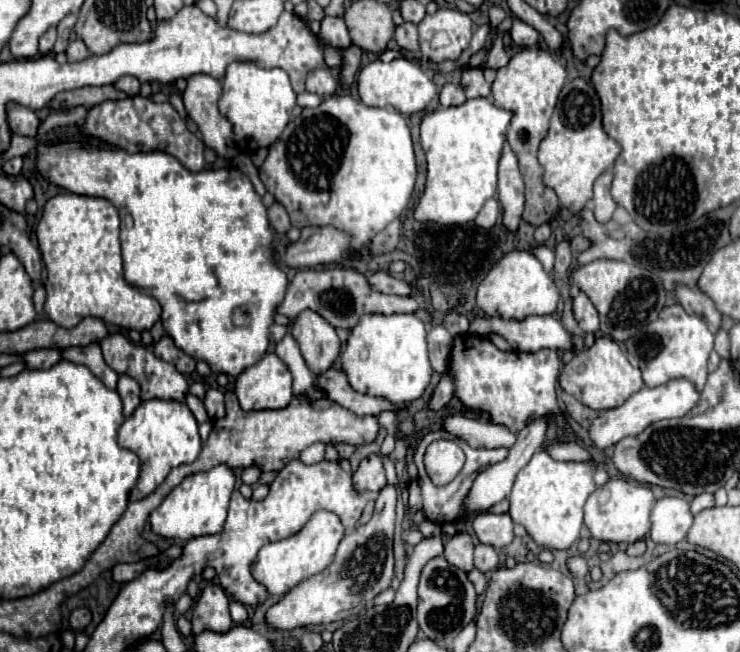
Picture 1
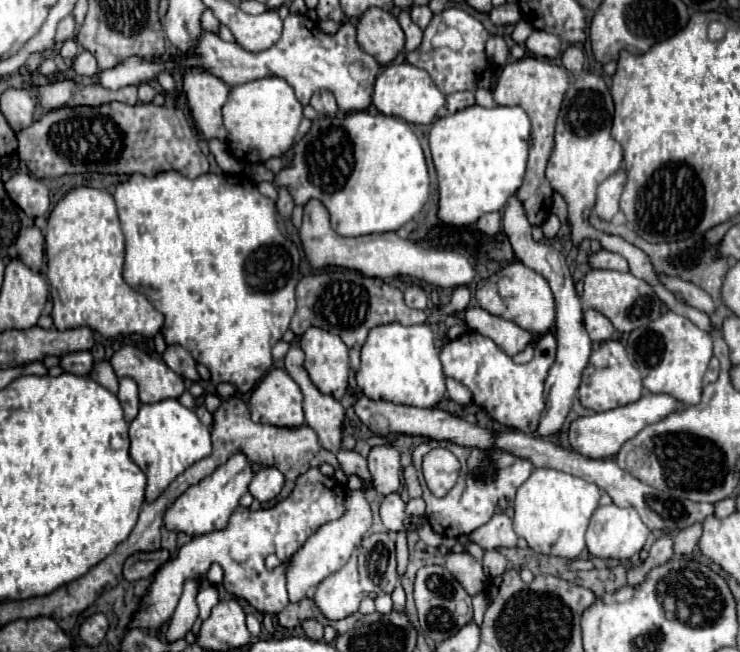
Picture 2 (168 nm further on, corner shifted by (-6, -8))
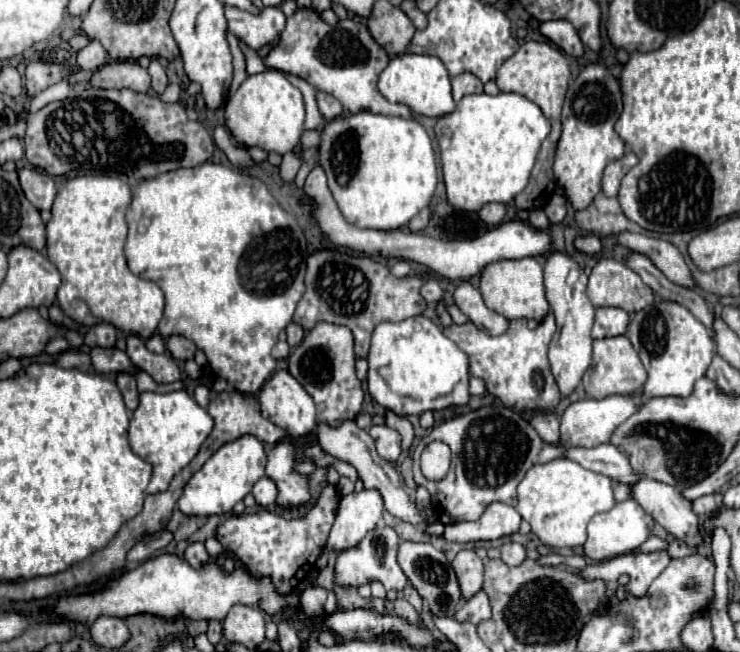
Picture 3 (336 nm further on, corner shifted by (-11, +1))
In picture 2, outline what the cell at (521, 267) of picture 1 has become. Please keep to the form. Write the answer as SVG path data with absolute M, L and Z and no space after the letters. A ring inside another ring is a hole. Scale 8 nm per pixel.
M522 262L506 264L502 270L492 274L490 278L482 280L476 290L476 300L480 306L504 320L512 320L518 326L530 330L532 334L544 334L552 328L554 316L556 316L556 304L554 296L550 292L550 286L546 284L546 278L532 268L526 268Z

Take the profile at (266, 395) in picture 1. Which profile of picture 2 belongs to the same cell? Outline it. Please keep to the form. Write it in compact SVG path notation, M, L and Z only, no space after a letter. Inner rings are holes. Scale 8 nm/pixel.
M272 368L252 390L250 414L254 422L272 426L302 426L302 392L284 368Z

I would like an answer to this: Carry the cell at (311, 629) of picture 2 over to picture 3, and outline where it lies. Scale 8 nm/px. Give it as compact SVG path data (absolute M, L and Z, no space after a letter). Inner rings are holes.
M315 581L307 585L307 589L301 593L301 607L307 615L311 617L317 617L323 613L323 605L325 605L325 599L327 599L327 589L323 587L317 587Z

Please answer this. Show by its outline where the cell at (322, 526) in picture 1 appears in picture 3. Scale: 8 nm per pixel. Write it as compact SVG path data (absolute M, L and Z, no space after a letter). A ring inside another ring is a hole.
M363 489L361 493L345 495L339 501L337 517L335 517L335 523L333 523L329 541L327 541L327 549L345 551L349 547L355 547L365 537L367 529L375 529L375 525L377 525L377 521L379 521L381 515L383 515L383 499L381 499L379 491L375 491L375 489Z

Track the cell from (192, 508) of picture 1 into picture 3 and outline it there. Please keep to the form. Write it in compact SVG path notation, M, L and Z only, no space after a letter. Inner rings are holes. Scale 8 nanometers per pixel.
M243 435L231 443L225 443L189 479L189 483L185 485L185 491L179 499L179 509L185 515L199 515L199 517L231 513L233 505L237 501L241 501L247 493L251 493L253 485L265 475L265 465L267 465L265 445L259 439L255 439L253 435Z

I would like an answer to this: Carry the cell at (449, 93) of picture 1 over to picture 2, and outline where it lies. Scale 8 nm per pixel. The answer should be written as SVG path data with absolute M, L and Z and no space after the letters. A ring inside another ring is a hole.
M454 92L446 96L446 108L450 114L474 106L474 92Z

